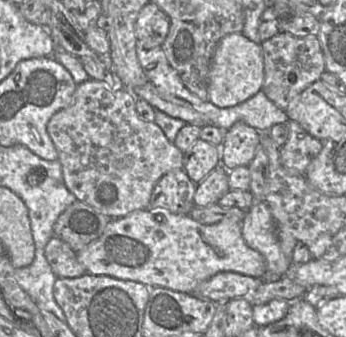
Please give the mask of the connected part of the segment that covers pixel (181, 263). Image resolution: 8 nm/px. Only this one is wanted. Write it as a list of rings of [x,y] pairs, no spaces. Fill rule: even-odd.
[[[166,209],[138,210],[113,219],[99,238],[76,253],[76,258],[89,274],[130,280],[148,287],[167,288],[186,294],[193,294],[201,282],[220,272],[236,272],[263,278],[263,281],[266,273],[264,257],[250,248],[243,238],[241,221],[224,219],[206,225],[196,222],[189,215],[174,214]]]

